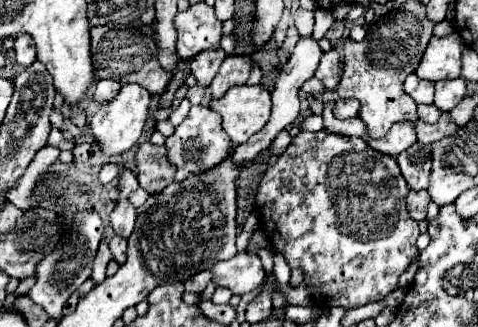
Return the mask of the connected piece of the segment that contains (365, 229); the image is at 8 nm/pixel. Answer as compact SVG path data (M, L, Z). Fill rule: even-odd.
M322 129L318 133L300 131L292 139L288 149L278 157L278 161L274 165L270 165L266 169L266 173L262 175L262 181L260 181L260 187L256 193L256 215L258 215L258 225L260 225L262 233L266 235L268 243L272 245L272 249L276 249L280 255L284 255L290 269L302 269L304 285L310 289L314 305L318 305L322 309L338 307L338 305L350 309L350 307L360 307L360 305L384 299L390 291L394 291L398 287L398 277L408 269L410 259L414 255L418 255L416 239L418 239L420 231L418 231L418 223L414 219L410 219L410 215L406 211L406 201L404 201L406 195L408 195L408 185L406 185L394 157L374 151L360 137L346 137L346 135L338 135L338 133L328 133L326 129Z

